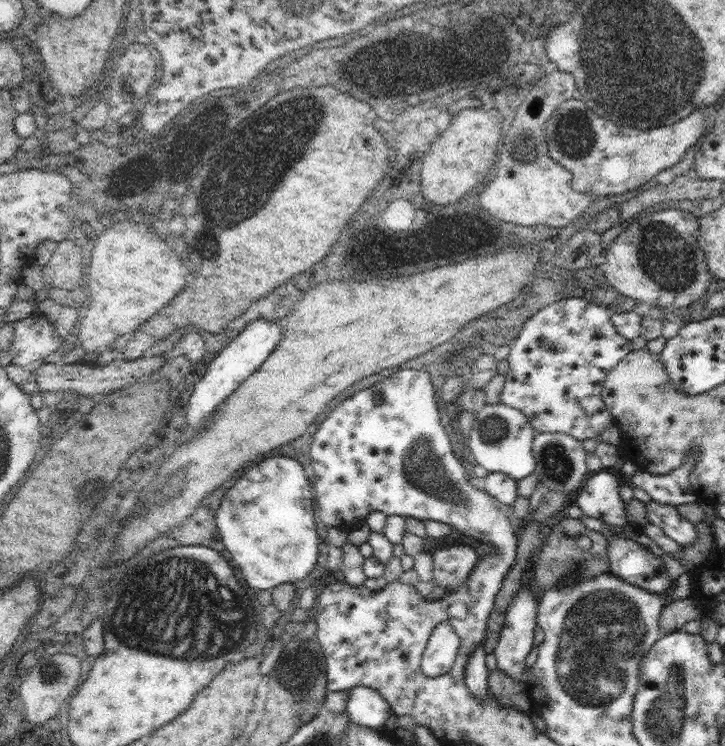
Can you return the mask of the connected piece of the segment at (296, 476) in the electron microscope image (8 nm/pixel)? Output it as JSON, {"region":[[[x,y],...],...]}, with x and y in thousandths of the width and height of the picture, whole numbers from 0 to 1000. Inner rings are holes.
{"region":[[[397,611],[370,614],[361,622],[345,627],[306,668],[303,684],[298,686],[303,718],[320,745],[320,753],[331,761],[334,772],[348,788],[372,791],[386,783],[419,777],[436,759],[439,729],[443,724],[433,701],[436,680],[428,661],[429,643],[428,635],[419,635],[414,619]]]}

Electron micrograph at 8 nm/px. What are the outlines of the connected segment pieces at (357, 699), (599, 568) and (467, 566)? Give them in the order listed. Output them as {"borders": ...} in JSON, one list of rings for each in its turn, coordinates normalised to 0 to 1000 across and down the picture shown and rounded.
{"borders":[[[[497,920],[483,926],[477,953],[483,958],[484,968],[521,979],[530,976],[539,954],[535,941],[513,922]]],[[[778,693],[760,709],[760,714],[753,717],[753,727],[748,731],[742,748],[738,749],[738,776],[748,791],[772,782],[792,784],[800,777],[840,764],[839,720],[833,713],[814,710],[801,696],[786,693]]],[[[629,729],[603,737],[599,747],[599,786],[612,786],[614,796],[632,790],[659,755],[661,744],[647,731]]]]}

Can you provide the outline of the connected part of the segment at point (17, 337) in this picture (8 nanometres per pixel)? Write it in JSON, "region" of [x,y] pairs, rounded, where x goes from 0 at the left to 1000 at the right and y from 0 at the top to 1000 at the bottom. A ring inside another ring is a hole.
{"region":[[[57,418],[19,432],[19,457],[12,468],[15,485],[36,491],[50,481],[63,480],[88,456],[77,446],[69,429]]]}

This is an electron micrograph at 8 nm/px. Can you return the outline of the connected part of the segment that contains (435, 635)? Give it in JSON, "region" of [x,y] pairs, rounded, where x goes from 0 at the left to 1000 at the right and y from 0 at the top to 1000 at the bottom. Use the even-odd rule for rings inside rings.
{"region":[[[618,834],[600,840],[581,881],[583,902],[601,909],[621,901],[628,890],[634,865],[636,857]]]}

